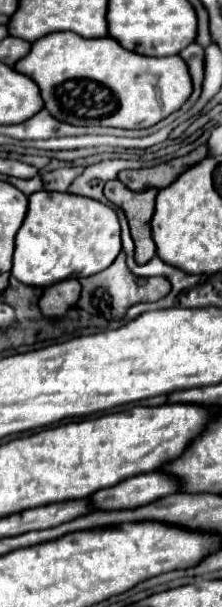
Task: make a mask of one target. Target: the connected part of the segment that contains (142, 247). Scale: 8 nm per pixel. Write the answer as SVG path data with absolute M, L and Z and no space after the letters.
M119 179L105 185L105 197L121 207L127 215L131 237L135 241L135 261L147 263L155 255L155 243L151 239L151 217L155 209L155 197L159 189L151 187L147 191L135 193L127 189Z

